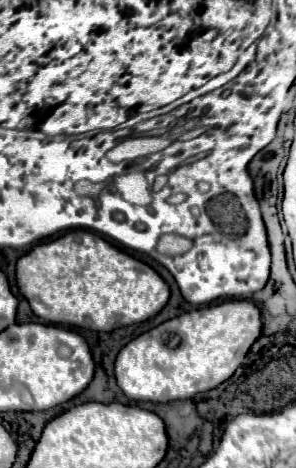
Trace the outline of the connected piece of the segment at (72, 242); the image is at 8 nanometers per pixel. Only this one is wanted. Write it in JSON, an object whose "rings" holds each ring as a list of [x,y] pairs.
{"rings":[[[87,230],[67,232],[21,256],[17,260],[17,284],[41,320],[95,332],[145,322],[159,314],[169,300],[167,282],[149,264]]]}

